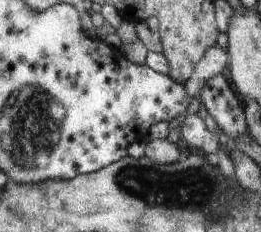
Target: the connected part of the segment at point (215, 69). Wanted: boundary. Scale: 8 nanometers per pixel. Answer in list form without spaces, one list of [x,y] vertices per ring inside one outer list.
[[[218,44],[209,47],[202,56],[202,59],[196,64],[196,69],[192,72],[190,79],[184,84],[186,92],[196,97],[199,89],[207,79],[222,74],[228,61],[226,51],[218,46]]]

